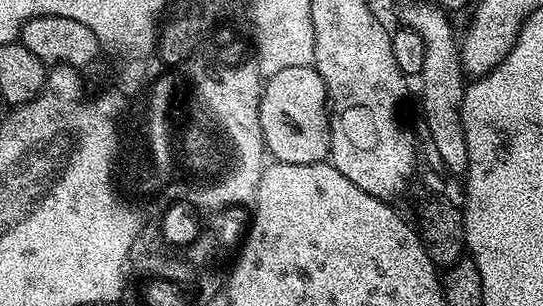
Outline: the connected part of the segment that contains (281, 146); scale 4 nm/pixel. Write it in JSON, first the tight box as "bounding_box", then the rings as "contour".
{"bounding_box":[259,64,331,163],"contour":[[[314,64],[301,67],[285,67],[285,71],[277,71],[266,78],[263,87],[263,98],[259,104],[261,115],[261,131],[266,152],[271,153],[276,162],[285,163],[317,163],[327,161],[331,152],[331,119],[327,100],[327,84],[321,79]]]}

